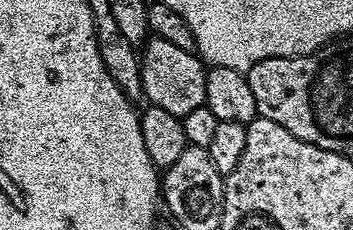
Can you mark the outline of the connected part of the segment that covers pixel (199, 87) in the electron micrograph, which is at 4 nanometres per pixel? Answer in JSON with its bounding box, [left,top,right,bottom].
[141,36,206,119]

